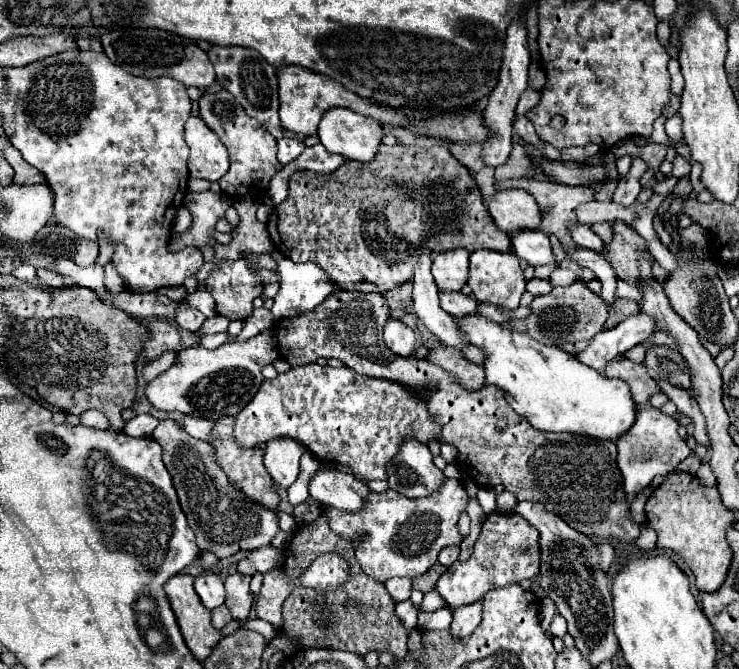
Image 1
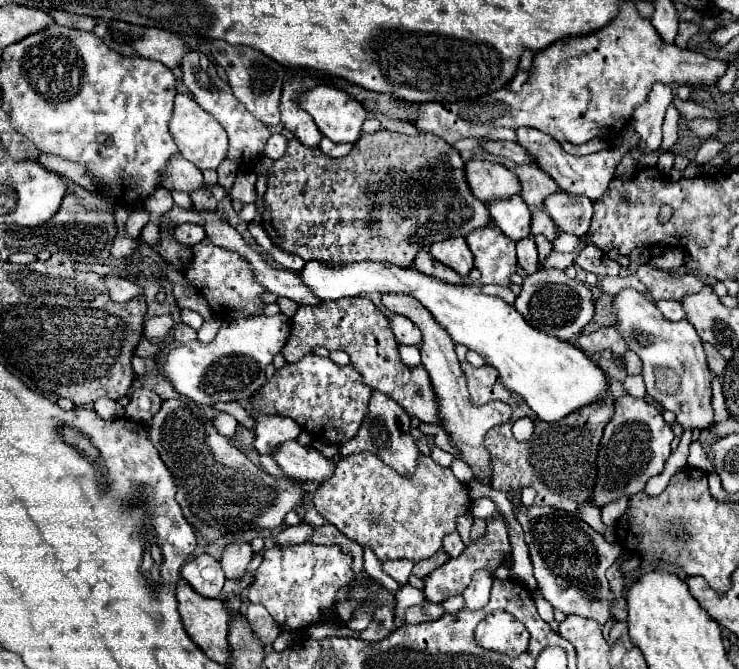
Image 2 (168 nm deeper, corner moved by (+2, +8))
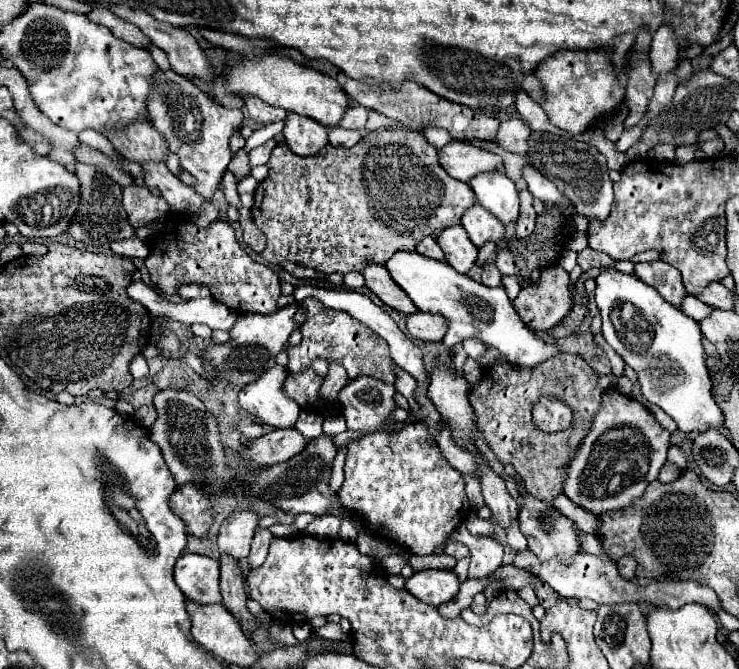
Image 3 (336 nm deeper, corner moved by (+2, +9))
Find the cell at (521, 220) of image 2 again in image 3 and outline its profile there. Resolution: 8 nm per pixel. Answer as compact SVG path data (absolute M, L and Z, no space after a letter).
M500 171L478 175L470 181L478 203L486 207L502 225L516 223L520 215L520 201L514 183Z

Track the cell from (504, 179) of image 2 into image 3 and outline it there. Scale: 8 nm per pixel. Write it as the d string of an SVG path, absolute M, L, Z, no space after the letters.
M452 141L444 149L440 149L440 165L450 177L470 183L470 179L480 173L500 171L502 159L466 141Z

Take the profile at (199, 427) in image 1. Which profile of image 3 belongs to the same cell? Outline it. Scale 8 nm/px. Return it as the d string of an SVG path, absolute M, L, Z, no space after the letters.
M252 419L241 421L237 428L248 439L256 439L264 435L263 426Z

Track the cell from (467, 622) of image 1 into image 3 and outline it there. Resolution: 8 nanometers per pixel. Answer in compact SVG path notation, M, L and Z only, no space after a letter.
M460 525L456 531L452 531L452 535L448 539L460 541L470 549L470 555L472 555L470 569L468 569L470 581L488 583L488 579L494 575L494 571L502 565L504 549L492 537L474 537L466 531L464 525Z

